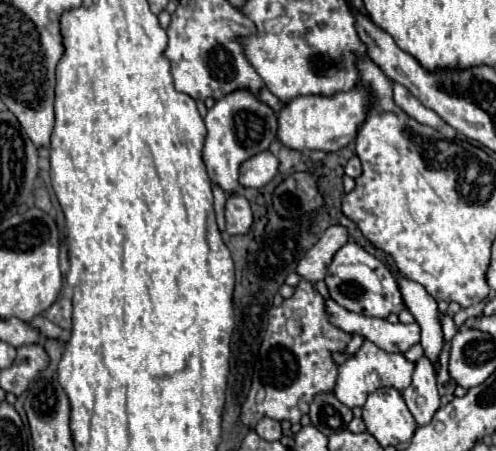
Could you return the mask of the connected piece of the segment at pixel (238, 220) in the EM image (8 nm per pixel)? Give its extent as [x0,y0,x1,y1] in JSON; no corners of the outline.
[225,193,253,235]

